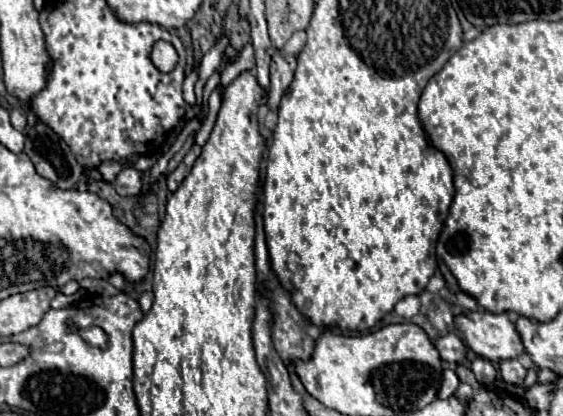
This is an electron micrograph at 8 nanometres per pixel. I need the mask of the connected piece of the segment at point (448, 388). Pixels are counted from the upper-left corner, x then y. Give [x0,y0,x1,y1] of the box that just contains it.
[438,367,460,397]

